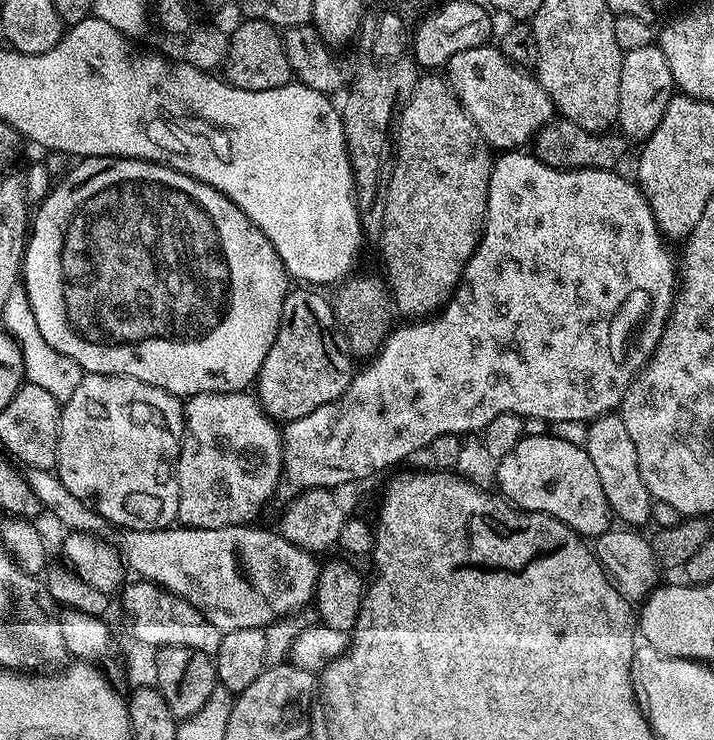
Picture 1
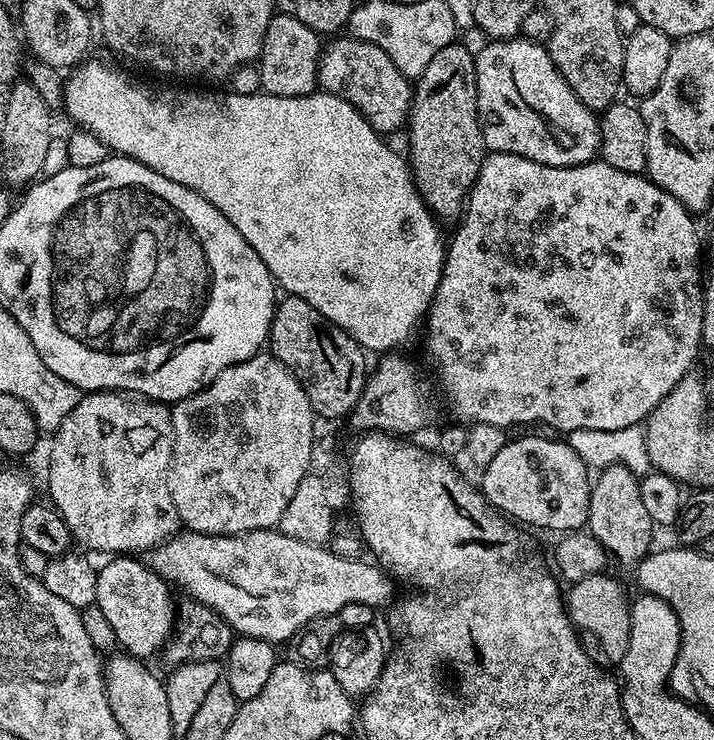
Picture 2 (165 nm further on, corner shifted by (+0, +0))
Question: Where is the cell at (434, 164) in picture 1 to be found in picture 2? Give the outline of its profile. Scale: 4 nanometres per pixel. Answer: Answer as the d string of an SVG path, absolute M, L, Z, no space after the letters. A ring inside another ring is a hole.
M453 42L450 46L442 46L438 54L426 66L426 70L415 81L412 93L412 110L406 125L408 132L407 159L410 161L412 181L428 209L437 221L459 221L464 205L468 203L468 195L482 170L482 162L486 155L482 126L478 118L476 105L476 57L473 49L468 49L461 42Z

